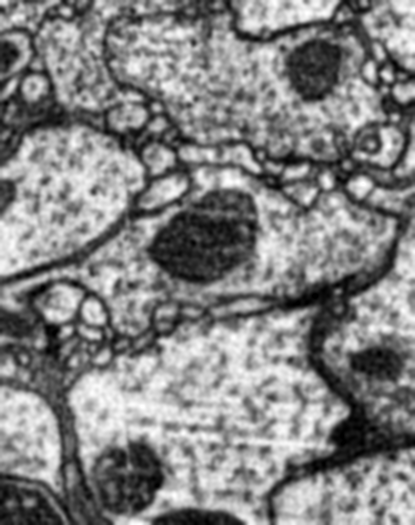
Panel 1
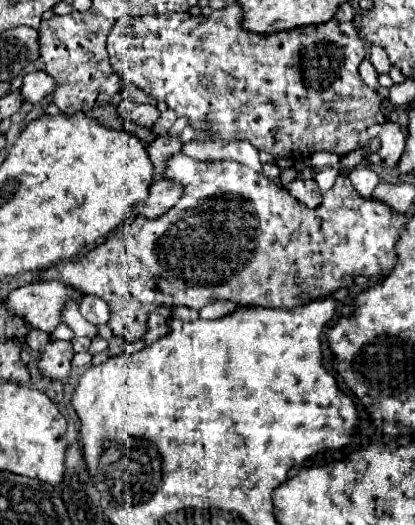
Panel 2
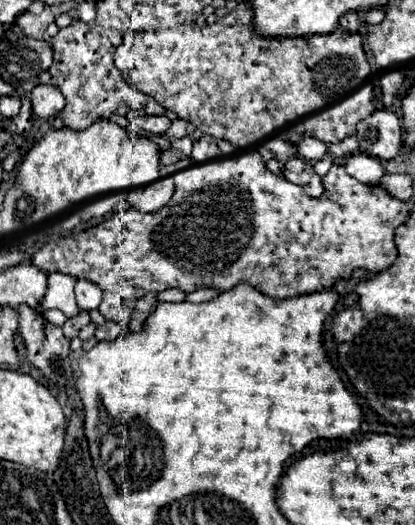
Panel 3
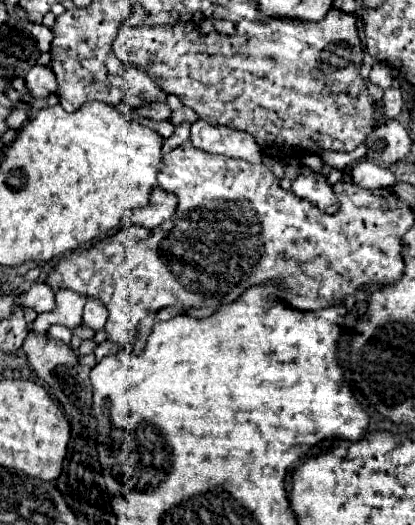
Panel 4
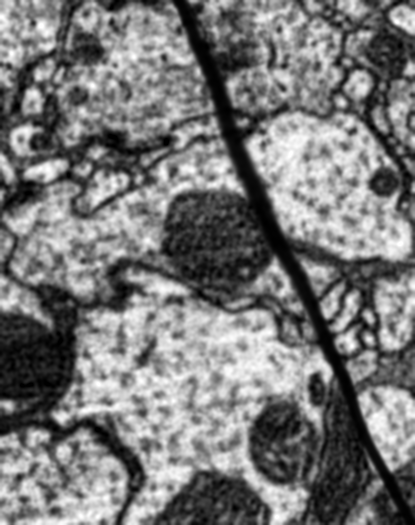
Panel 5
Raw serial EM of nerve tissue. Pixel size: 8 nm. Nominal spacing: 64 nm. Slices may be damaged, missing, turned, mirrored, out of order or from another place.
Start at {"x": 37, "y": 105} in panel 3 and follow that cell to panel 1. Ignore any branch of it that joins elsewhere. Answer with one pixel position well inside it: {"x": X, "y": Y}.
{"x": 34, "y": 87}

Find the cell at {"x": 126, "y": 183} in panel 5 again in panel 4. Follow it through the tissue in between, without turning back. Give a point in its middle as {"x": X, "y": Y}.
{"x": 309, "y": 186}

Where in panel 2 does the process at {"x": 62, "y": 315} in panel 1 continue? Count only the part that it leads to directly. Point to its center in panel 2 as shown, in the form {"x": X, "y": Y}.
{"x": 42, "y": 302}

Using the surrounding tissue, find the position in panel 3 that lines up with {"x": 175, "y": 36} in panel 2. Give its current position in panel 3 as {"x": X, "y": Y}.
{"x": 180, "y": 47}

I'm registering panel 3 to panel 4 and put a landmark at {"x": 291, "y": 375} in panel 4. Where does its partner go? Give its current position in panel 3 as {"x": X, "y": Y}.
{"x": 286, "y": 364}

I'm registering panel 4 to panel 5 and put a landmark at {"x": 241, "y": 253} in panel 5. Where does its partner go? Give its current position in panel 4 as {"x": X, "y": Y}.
{"x": 192, "y": 263}

